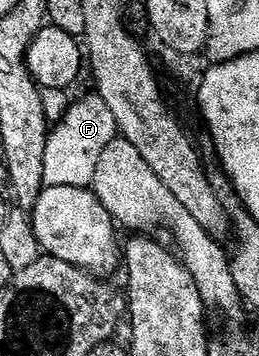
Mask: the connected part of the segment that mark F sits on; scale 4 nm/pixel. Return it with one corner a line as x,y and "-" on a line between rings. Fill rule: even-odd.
90,93
86,99
70,102
61,122
48,132
43,153
43,184
45,187
80,187
92,184
97,175
97,163
101,154
114,146
119,132
107,101
-
81,159
81,163
77,163
-
82,179
82,180
81,180

